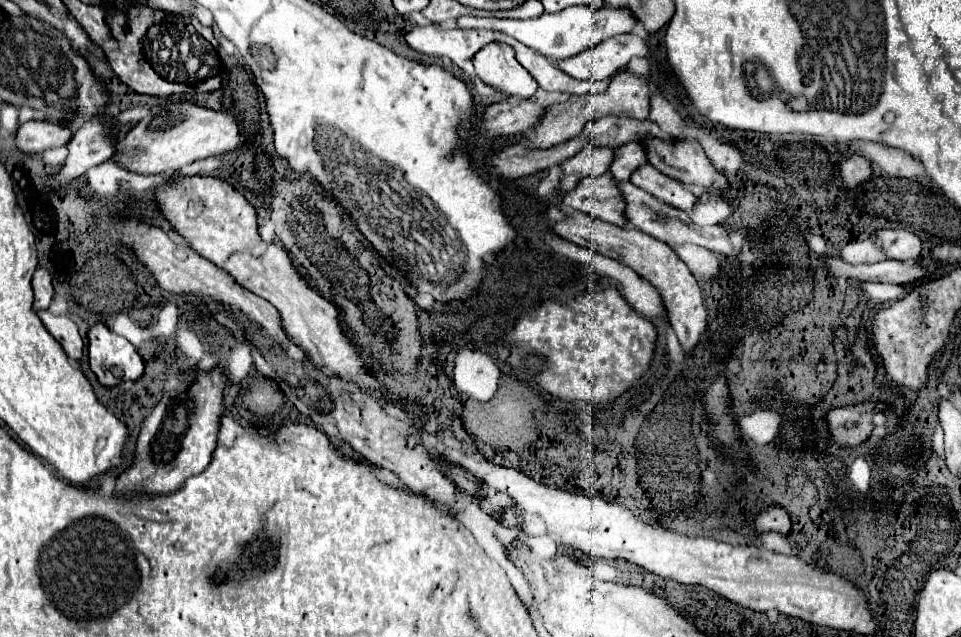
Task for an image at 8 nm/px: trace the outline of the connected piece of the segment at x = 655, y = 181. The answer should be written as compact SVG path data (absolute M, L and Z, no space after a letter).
M653 166L639 168L631 176L631 182L637 184L639 188L643 188L645 192L653 194L661 202L667 202L673 208L693 210L695 204L697 204L697 196L693 192L689 192L679 180L673 180L673 178L665 176L663 172L659 172Z

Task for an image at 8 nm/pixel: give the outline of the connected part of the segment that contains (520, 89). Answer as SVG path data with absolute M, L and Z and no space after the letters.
M491 42L483 46L473 56L473 66L483 82L499 88L501 92L531 98L537 90L537 80L533 80L533 76L521 68L513 48L507 44Z

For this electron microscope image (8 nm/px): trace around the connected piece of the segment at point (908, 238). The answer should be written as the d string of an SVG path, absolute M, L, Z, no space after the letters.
M879 230L871 240L887 254L889 260L915 262L921 256L921 240L907 230Z

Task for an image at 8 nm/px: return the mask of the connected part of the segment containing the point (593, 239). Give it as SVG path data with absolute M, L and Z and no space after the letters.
M575 212L569 218L557 222L553 226L553 232L577 246L585 246L603 256L615 258L615 260L631 266L641 278L647 278L659 290L659 294L667 306L669 322L679 338L681 348L687 354L693 354L693 350L701 342L701 336L707 332L707 310L705 310L705 304L701 298L701 288L699 288L695 276L689 272L687 264L675 254L675 250L671 246L667 246L665 242L661 242L637 228L625 230L621 226L585 216L581 212L579 214Z

